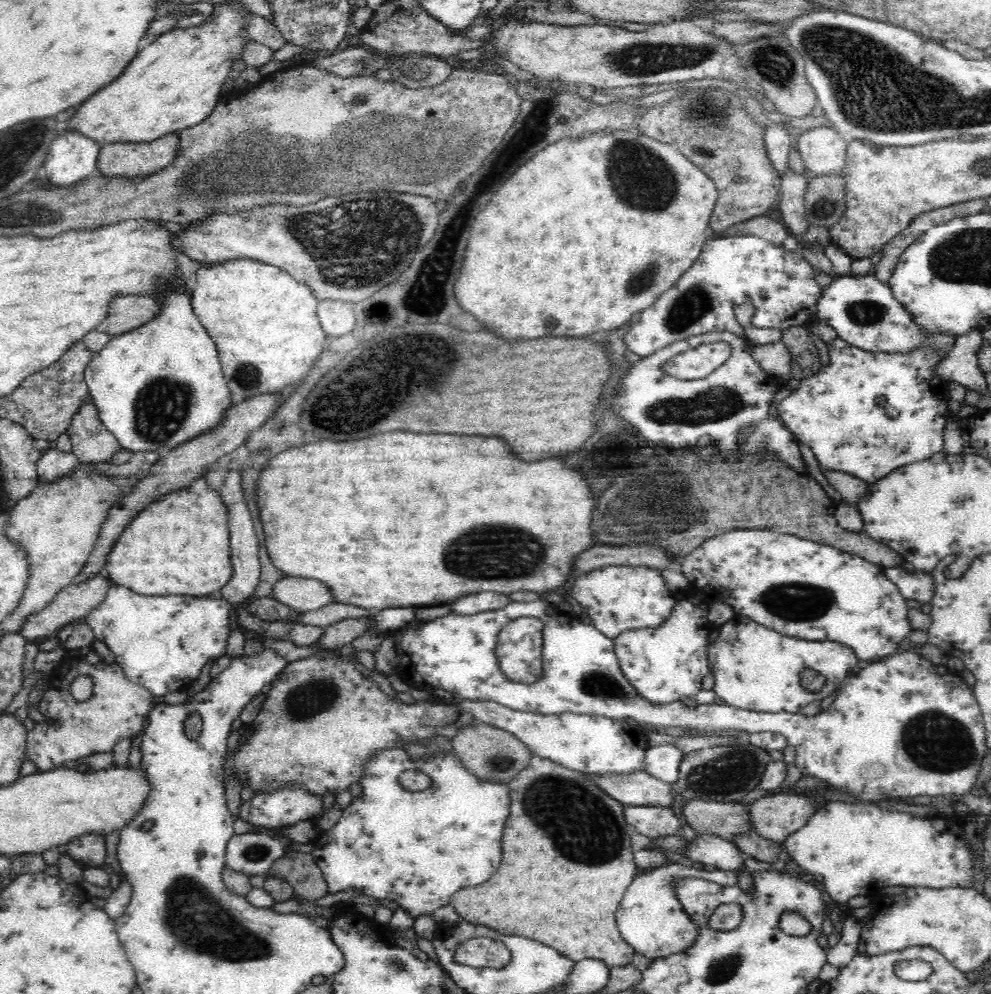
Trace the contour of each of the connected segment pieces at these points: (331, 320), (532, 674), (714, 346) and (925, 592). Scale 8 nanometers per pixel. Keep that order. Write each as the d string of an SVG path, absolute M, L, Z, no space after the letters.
M320 301L317 306L317 315L329 339L355 330L356 316L353 303Z
M520 617L508 621L496 636L496 657L498 657L500 669L506 677L511 678L515 683L535 683L540 680L545 644L543 628L544 623L539 618Z
M726 341L706 343L672 355L668 362L664 362L662 369L668 375L680 380L698 380L706 378L712 371L722 366L729 355L730 345Z
M903 566L884 568L886 577L890 579L904 598L917 600L920 603L930 603L934 594L934 579L932 572L924 573L918 569L906 571Z

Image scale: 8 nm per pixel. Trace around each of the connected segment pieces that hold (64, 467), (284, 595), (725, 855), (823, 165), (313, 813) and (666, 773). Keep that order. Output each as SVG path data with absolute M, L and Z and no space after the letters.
M57 447L47 449L37 462L38 480L55 483L58 477L67 475L71 468L80 463L82 461L72 451L63 452Z
M285 576L274 586L273 597L300 614L314 612L326 604L334 604L334 593L315 578Z
M699 834L697 840L688 842L680 856L689 860L710 864L717 870L738 874L744 866L744 856L734 841L726 840L715 834Z
M830 125L815 127L799 136L797 149L805 168L814 176L841 174L848 143Z
M289 787L272 792L254 792L253 798L242 804L239 819L272 830L290 826L300 821L310 821L316 824L324 816L322 802L322 798L308 794L308 791L302 787Z
M673 744L650 747L645 755L645 770L649 776L676 785L685 753Z

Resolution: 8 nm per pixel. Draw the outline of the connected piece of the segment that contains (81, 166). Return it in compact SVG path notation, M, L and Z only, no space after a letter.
M64 130L48 150L44 161L44 178L54 188L70 188L84 178L98 173L102 145L79 132Z

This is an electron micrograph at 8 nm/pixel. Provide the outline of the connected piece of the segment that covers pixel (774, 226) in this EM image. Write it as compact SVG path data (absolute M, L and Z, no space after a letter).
M758 216L758 218L750 218L748 222L740 222L736 226L730 226L723 231L724 237L731 237L734 235L754 235L756 237L768 240L772 245L780 246L790 234L789 229L785 224L772 220L768 216Z

